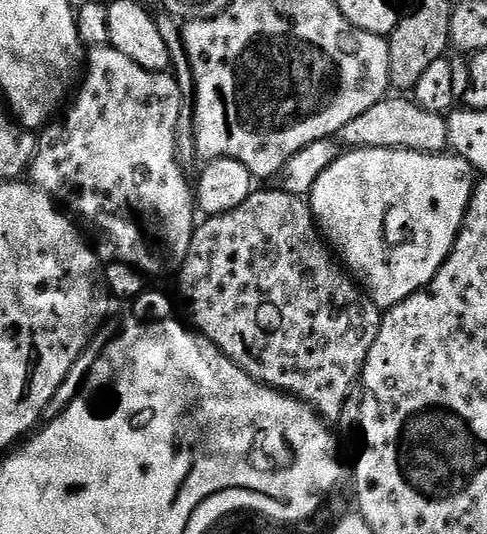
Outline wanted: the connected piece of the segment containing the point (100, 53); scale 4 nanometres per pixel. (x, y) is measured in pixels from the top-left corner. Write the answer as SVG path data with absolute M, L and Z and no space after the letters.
M111 45L88 48L84 75L77 100L70 102L63 114L46 123L37 135L37 151L29 165L28 178L48 195L69 195L68 210L83 227L85 222L86 232L89 230L97 238L95 251L102 260L130 263L149 277L172 272L187 258L195 230L195 195L181 172L183 164L177 160L177 122L183 106L181 86L169 71L143 69Z

